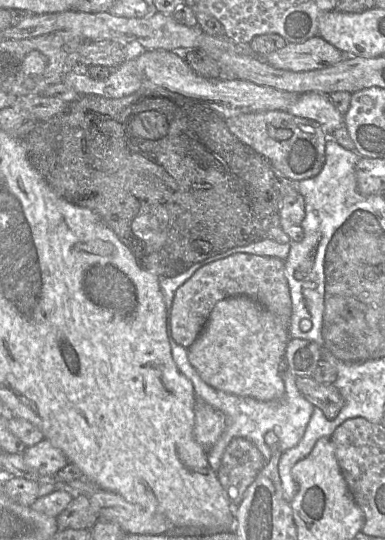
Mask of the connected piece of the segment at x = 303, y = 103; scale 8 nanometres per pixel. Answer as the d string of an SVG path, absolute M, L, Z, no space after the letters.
M318 92L300 94L287 112L317 121L328 134L345 126L344 115L334 107L329 95Z

